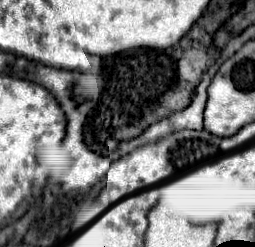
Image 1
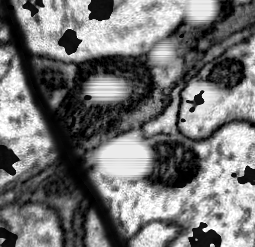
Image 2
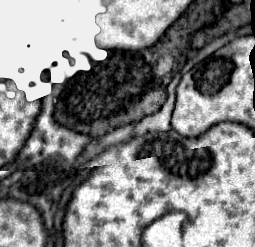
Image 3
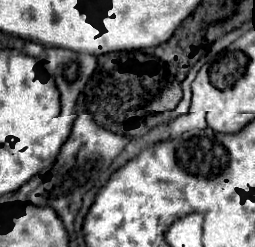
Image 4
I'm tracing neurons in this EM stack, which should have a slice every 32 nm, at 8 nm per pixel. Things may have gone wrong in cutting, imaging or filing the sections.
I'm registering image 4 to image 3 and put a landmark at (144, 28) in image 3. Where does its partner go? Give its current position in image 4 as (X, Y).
(156, 25)

